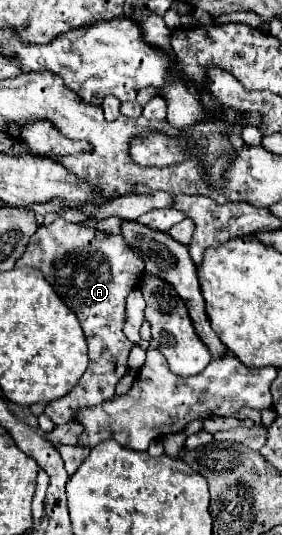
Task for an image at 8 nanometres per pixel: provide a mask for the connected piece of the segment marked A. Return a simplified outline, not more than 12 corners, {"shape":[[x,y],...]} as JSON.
{"shape":[[56,218],[16,262],[76,312],[90,364],[44,414],[116,396],[144,264],[122,236]]}

